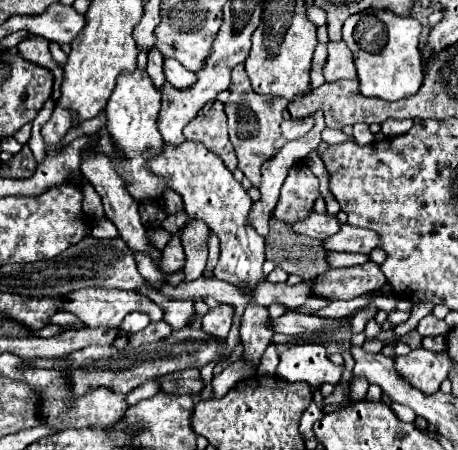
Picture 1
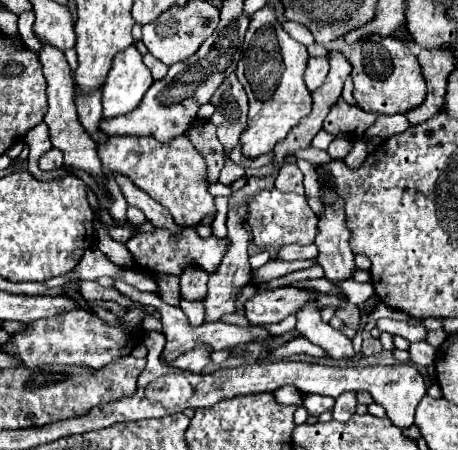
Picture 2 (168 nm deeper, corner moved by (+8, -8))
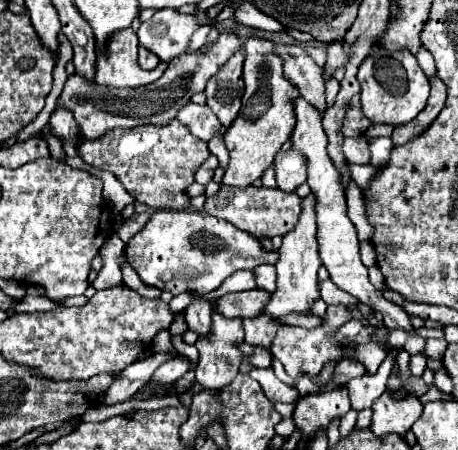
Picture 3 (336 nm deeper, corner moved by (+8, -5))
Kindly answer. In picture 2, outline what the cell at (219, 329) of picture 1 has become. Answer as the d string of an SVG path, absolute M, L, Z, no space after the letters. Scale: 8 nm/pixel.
M196 344L192 348L192 352L186 352L184 356L178 356L172 366L182 368L182 370L190 370L190 372L202 372L210 364L210 354L212 352L214 350L208 348L206 344Z

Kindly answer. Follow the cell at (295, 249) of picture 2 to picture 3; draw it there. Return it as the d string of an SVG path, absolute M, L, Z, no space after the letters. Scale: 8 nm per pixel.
M156 211L140 233L124 247L126 261L134 267L140 281L160 291L178 293L210 293L238 269L254 269L258 265L274 265L278 253L266 253L260 241L240 231L224 219L202 215L198 211Z

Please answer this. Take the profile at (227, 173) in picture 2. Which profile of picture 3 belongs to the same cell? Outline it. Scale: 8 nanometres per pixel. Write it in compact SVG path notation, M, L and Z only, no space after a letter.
M212 137L212 139L208 141L208 147L210 147L210 153L218 157L220 165L226 167L226 163L228 163L228 151L226 151L224 139L222 139L222 137Z

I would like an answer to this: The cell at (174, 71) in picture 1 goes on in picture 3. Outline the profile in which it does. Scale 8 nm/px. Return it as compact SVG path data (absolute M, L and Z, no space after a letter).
M140 47L138 49L138 65L142 67L142 69L154 69L156 65L160 63L160 59L152 53L152 51L148 51L148 49L144 49L144 47Z

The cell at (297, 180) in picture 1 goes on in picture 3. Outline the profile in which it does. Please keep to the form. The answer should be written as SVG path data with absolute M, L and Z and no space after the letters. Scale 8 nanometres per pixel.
M298 149L278 151L274 159L276 183L282 191L294 191L306 181L306 157Z

